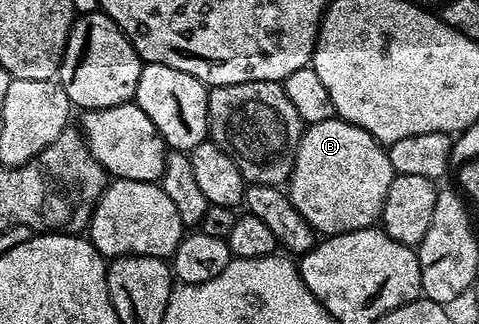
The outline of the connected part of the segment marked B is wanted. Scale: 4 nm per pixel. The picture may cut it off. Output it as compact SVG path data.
M333 119L316 122L303 131L298 148L294 151L294 169L290 171L288 195L296 208L323 237L348 234L352 230L373 228L379 223L384 198L388 198L388 186L395 178L394 167L388 158L386 148L373 140L360 126L352 126L347 120Z

